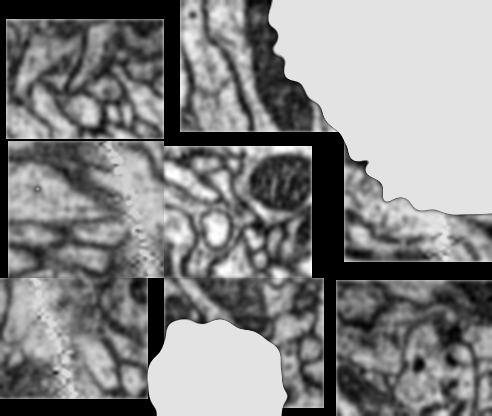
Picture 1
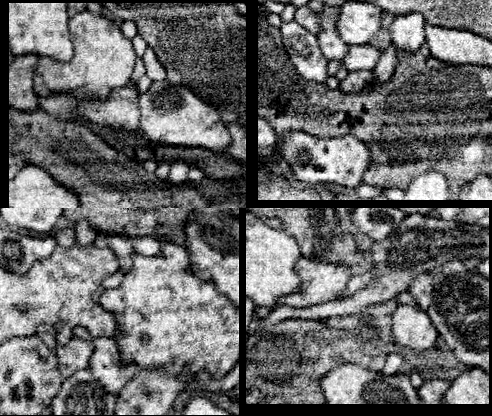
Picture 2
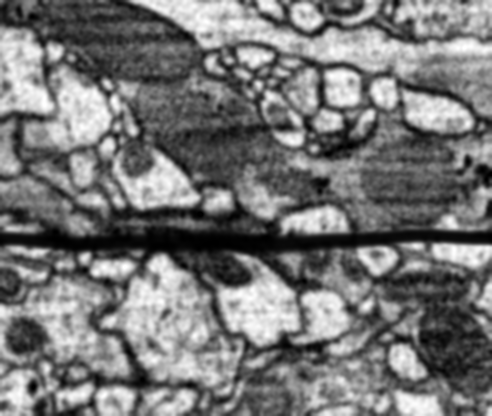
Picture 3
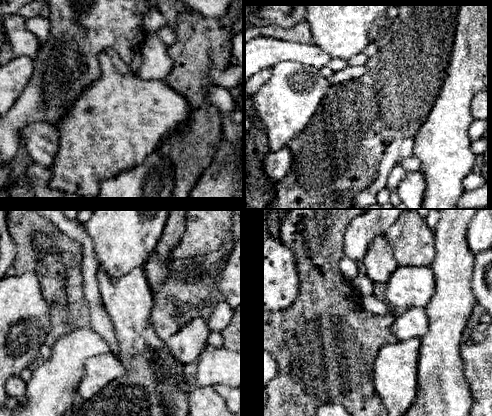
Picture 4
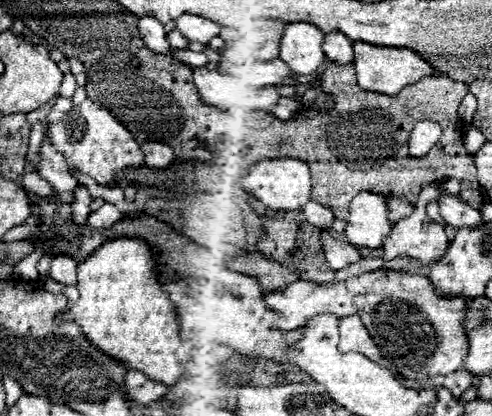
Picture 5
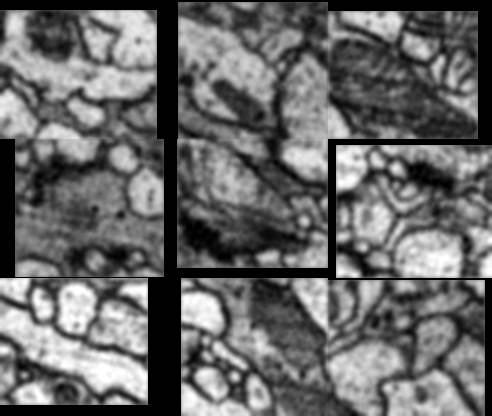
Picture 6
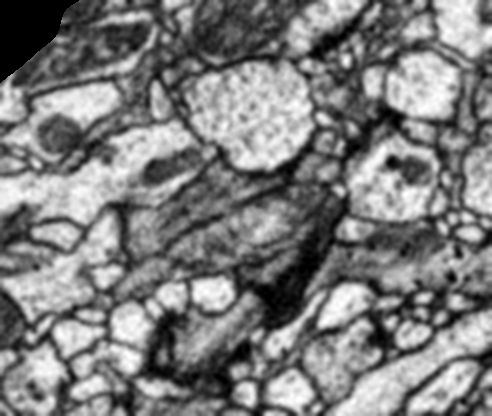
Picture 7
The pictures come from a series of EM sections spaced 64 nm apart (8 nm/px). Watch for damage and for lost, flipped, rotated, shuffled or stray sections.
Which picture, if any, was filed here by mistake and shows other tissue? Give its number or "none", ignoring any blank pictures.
1

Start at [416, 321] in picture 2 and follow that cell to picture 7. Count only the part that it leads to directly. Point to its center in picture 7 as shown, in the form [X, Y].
[63, 234]

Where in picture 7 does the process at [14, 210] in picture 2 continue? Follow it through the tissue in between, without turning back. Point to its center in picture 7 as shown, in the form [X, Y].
[420, 84]

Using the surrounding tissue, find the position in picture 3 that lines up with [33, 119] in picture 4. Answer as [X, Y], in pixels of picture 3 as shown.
[160, 398]

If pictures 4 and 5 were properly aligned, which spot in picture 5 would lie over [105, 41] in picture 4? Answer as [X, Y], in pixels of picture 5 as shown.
[37, 322]

